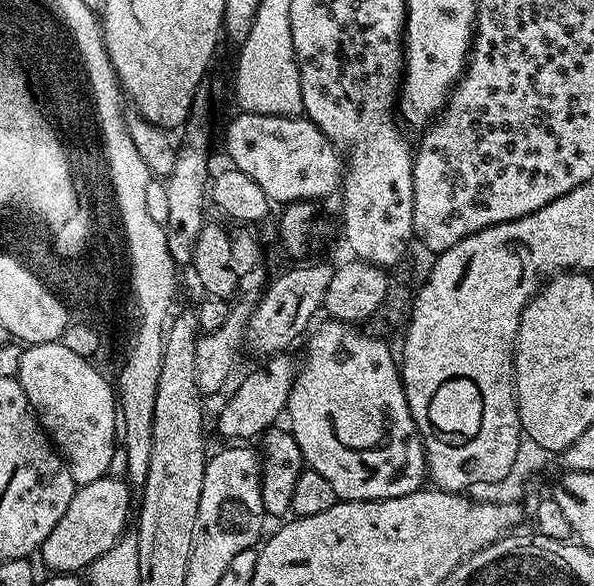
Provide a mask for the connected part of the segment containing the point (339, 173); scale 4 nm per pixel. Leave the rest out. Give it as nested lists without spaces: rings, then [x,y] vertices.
[[[242,111],[236,112],[236,117],[232,119],[231,123],[227,127],[227,135],[225,141],[227,143],[227,157],[232,166],[236,169],[240,169],[245,175],[249,175],[249,179],[253,179],[253,183],[257,183],[257,187],[261,187],[261,191],[265,191],[267,200],[272,203],[278,203],[280,206],[286,207],[293,201],[314,201],[318,202],[319,197],[327,197],[331,192],[340,188],[345,172],[345,161],[341,156],[338,149],[336,149],[334,143],[331,142],[326,135],[312,122],[308,121],[306,116],[300,115],[298,117],[278,117],[277,115],[261,115],[260,113],[244,113]]]

